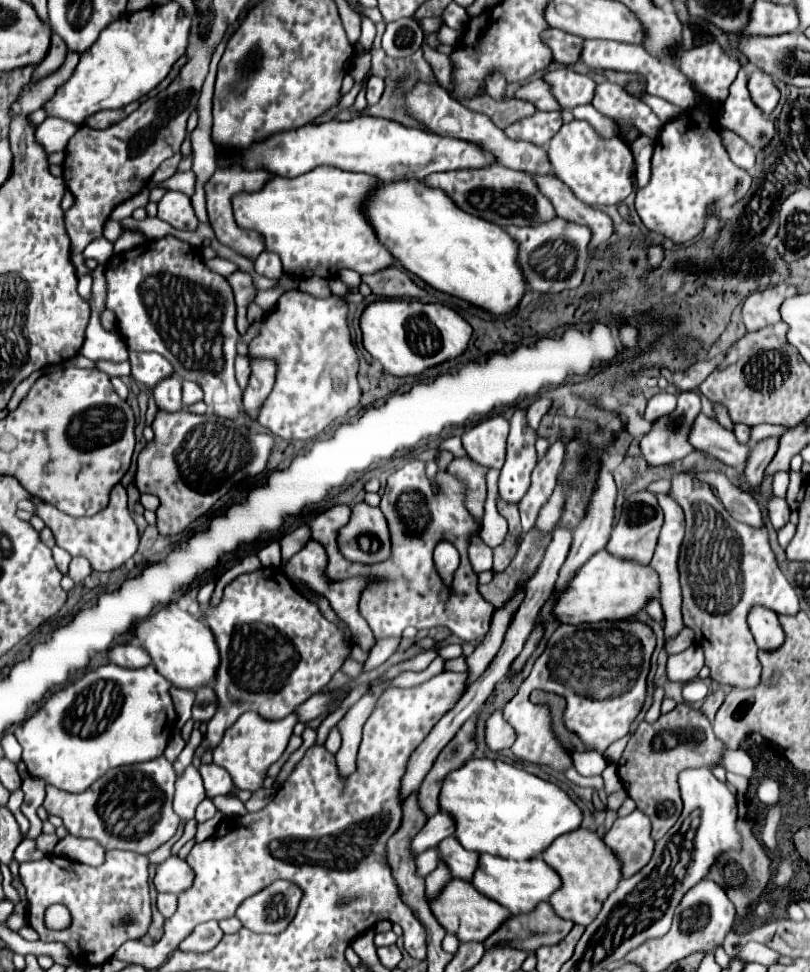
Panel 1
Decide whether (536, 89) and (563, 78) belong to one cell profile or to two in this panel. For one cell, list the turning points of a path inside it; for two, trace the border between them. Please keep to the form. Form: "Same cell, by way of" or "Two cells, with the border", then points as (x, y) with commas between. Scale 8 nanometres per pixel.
Two cells, with the border (539, 76), (542, 78), (542, 81), (545, 81), (550, 86), (550, 93), (559, 103), (559, 108), (561, 109)

